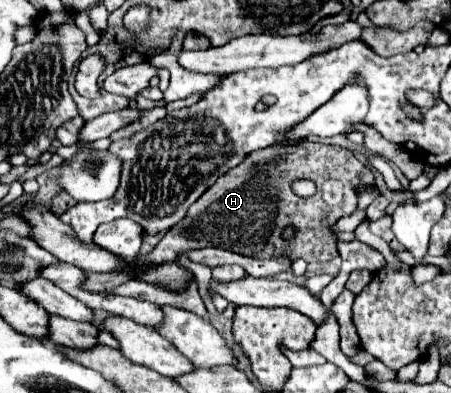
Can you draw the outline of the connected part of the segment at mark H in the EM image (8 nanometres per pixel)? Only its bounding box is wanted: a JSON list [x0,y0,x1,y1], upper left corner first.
[86,140,374,290]

